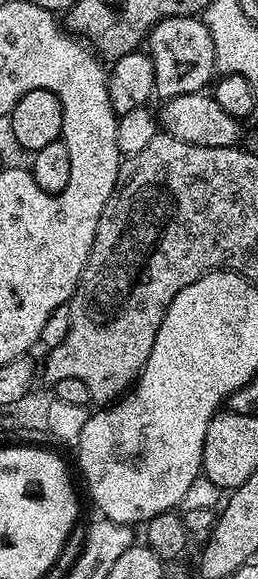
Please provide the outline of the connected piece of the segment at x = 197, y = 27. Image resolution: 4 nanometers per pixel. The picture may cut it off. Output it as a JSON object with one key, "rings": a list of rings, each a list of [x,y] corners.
{"rings":[[[173,16],[161,20],[147,35],[145,50],[151,55],[155,94],[161,96],[160,99],[206,91],[216,77],[213,36],[209,36],[209,28],[203,23],[202,17]]]}

